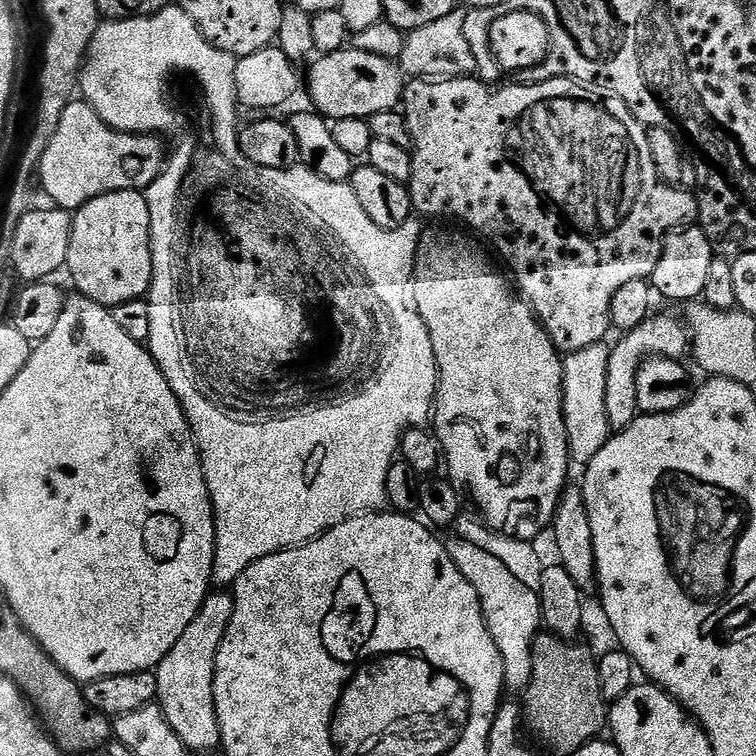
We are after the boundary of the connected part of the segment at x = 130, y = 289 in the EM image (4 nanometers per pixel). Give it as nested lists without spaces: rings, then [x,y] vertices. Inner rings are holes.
[[[111,192],[102,194],[98,198],[88,200],[81,208],[75,209],[72,218],[72,233],[70,234],[70,254],[66,272],[72,275],[72,280],[76,283],[75,291],[79,295],[90,298],[94,302],[104,305],[111,310],[117,308],[122,302],[130,302],[147,297],[148,290],[152,286],[152,227],[150,226],[150,210],[148,209],[148,197],[144,192]]]

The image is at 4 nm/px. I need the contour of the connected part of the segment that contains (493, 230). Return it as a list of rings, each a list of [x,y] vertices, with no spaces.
[[[412,78],[404,86],[402,111],[412,139],[412,177],[407,185],[413,209],[419,215],[421,212],[424,216],[461,220],[465,229],[471,230],[477,237],[485,236],[496,247],[497,254],[508,263],[519,295],[531,306],[532,313],[540,320],[546,334],[550,334],[561,354],[586,350],[586,346],[601,343],[612,328],[610,302],[614,302],[614,290],[626,286],[626,282],[651,278],[668,234],[699,221],[700,207],[695,195],[682,188],[671,188],[660,179],[654,158],[650,158],[647,131],[632,117],[632,111],[617,96],[597,92],[595,88],[587,88],[575,80],[561,78],[544,80],[541,84],[489,86],[479,78]]]

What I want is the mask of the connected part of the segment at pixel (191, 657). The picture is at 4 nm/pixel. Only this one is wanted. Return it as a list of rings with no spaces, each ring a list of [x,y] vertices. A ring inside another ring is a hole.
[[[209,591],[198,614],[194,614],[194,622],[186,626],[186,634],[174,642],[174,650],[170,650],[170,654],[166,654],[154,669],[158,678],[158,706],[164,711],[166,722],[170,722],[170,730],[174,730],[174,734],[178,734],[194,754],[212,752],[215,748],[217,751],[221,747],[220,723],[214,702],[216,659],[233,614],[231,591]]]

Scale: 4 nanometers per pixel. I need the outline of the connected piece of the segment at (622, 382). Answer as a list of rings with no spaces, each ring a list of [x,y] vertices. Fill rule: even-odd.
[[[653,314],[648,317],[642,326],[623,333],[620,341],[611,345],[608,354],[608,365],[606,366],[606,418],[608,427],[613,433],[624,432],[630,422],[634,422],[638,415],[636,407],[636,379],[640,365],[650,356],[671,357],[672,344],[689,343],[687,323],[676,316],[659,316]]]

